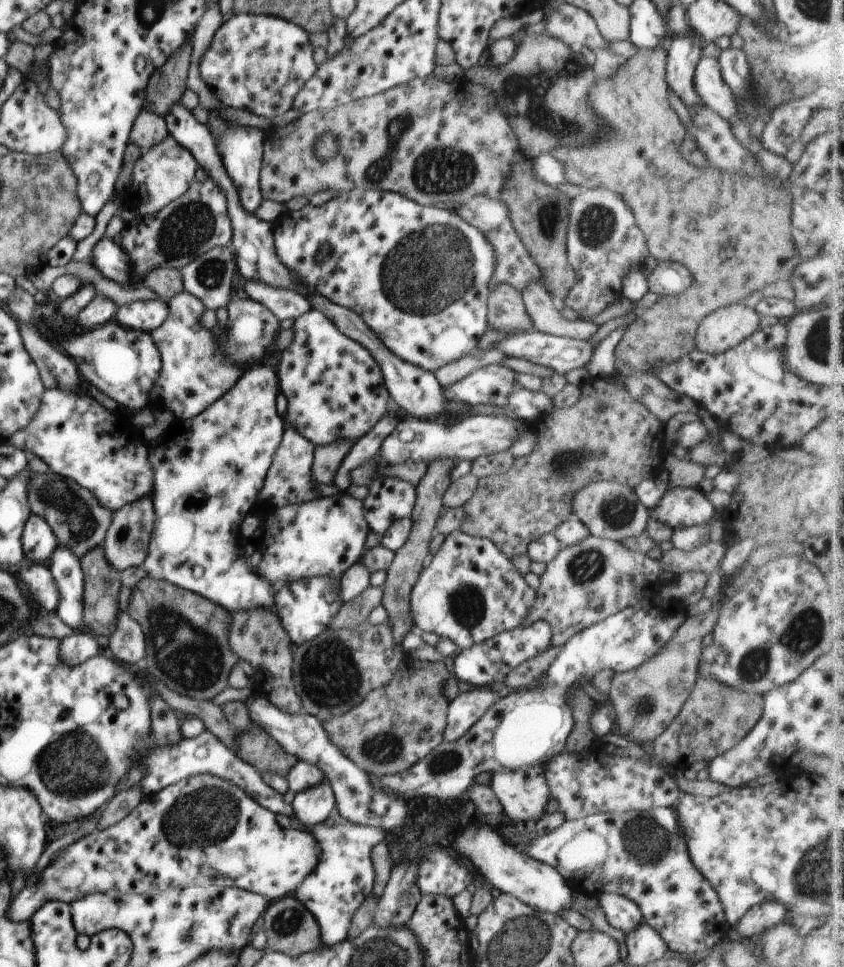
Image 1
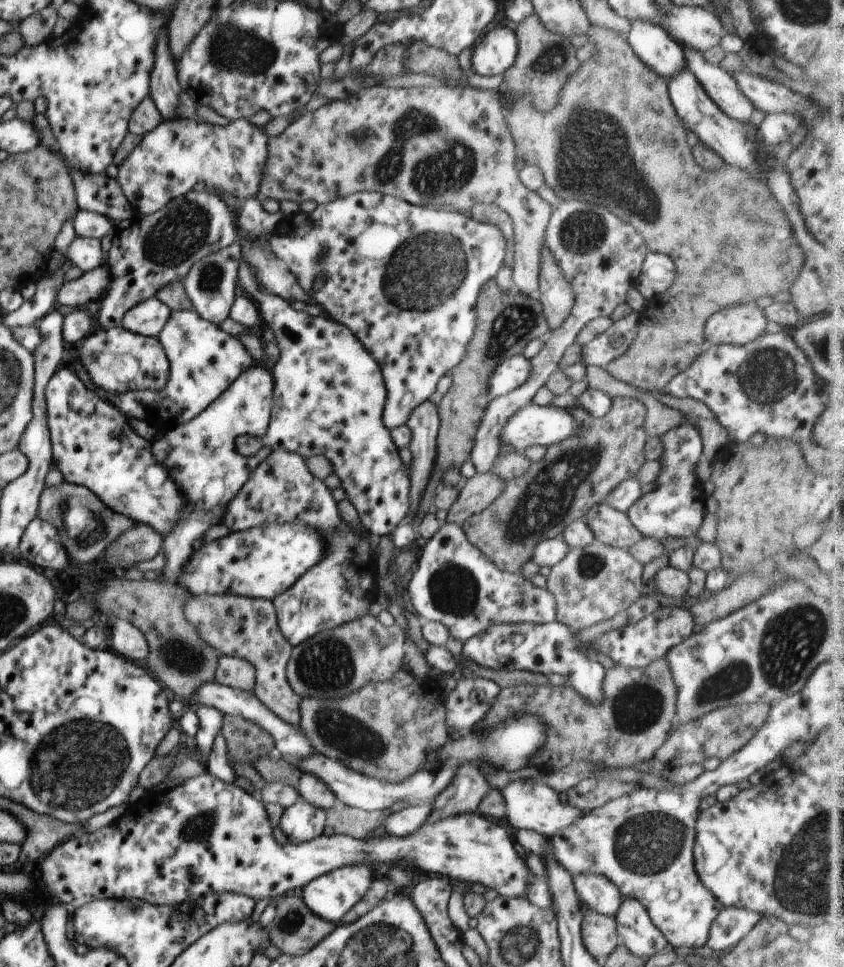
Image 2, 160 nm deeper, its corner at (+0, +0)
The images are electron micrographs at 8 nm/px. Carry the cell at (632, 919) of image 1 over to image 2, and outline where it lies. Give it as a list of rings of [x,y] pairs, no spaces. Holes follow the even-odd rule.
[[[580,873],[572,878],[577,895],[589,909],[615,918],[623,896],[611,880],[592,873]]]

